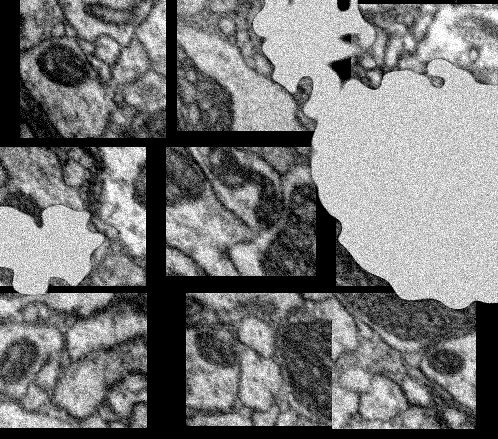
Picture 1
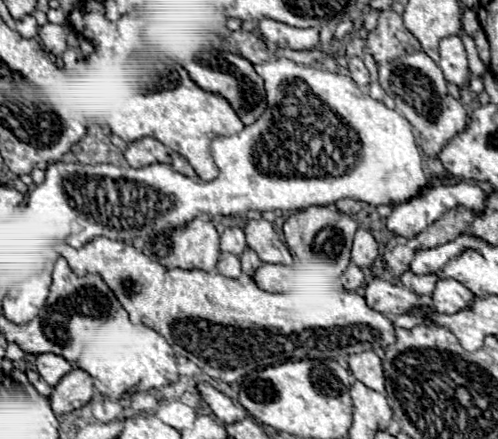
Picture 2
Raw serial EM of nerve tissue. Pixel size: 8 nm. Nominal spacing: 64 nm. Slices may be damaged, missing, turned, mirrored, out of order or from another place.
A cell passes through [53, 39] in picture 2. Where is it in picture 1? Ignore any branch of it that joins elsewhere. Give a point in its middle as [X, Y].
[75, 175]

